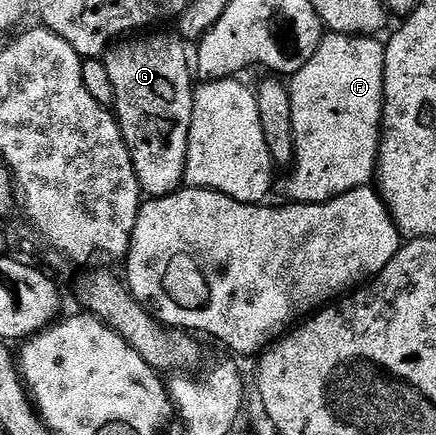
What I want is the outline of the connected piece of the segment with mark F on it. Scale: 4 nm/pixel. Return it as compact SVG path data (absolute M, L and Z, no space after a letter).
M327 33L301 70L289 79L294 172L286 182L286 192L293 203L324 204L354 189L365 188L375 179L384 114L385 70L385 43L378 39L369 35L350 37Z

